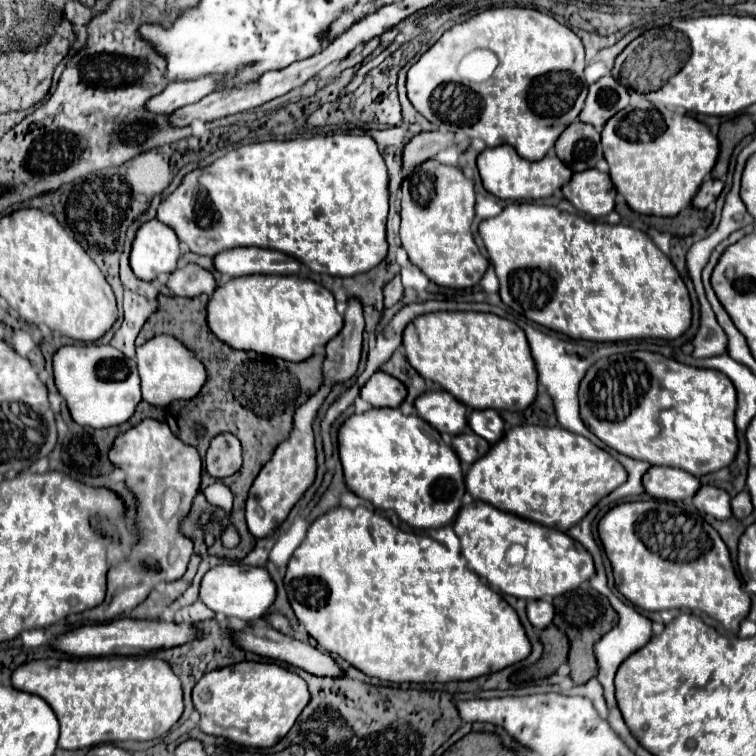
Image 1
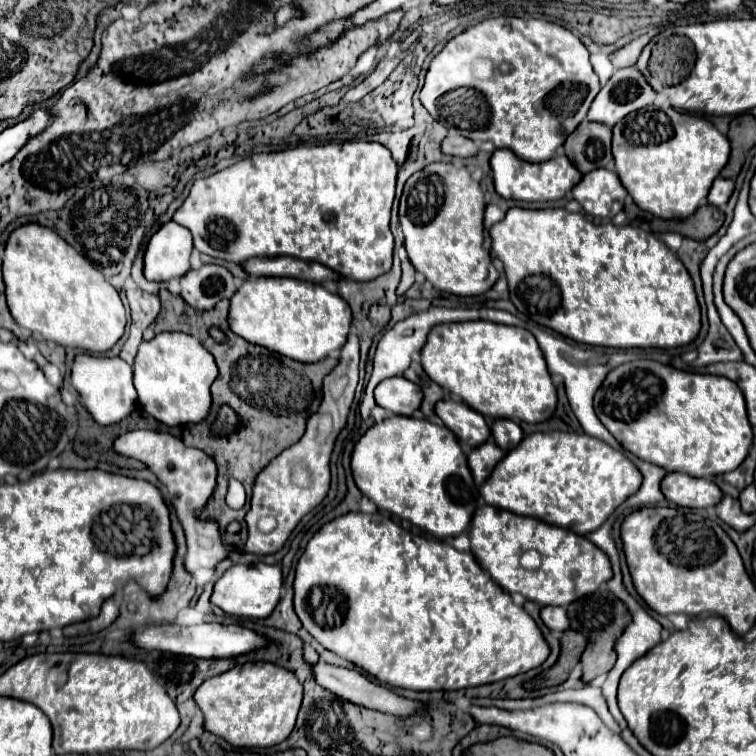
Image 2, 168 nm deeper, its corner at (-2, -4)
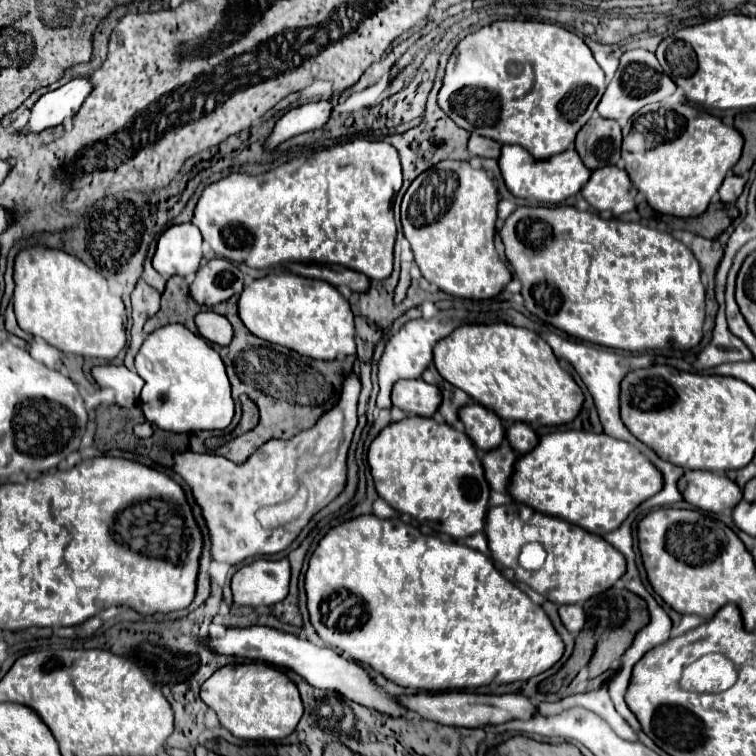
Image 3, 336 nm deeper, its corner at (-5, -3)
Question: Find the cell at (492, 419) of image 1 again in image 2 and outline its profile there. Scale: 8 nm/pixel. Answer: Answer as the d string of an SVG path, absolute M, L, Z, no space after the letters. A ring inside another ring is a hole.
M496 420L492 424L492 438L504 452L510 452L510 448L516 448L522 442L524 432L512 420Z

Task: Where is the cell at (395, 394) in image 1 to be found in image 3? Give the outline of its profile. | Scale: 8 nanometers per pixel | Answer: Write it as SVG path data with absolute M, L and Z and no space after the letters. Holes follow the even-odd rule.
M423 379L397 381L391 389L391 401L407 413L431 417L441 403L441 391Z

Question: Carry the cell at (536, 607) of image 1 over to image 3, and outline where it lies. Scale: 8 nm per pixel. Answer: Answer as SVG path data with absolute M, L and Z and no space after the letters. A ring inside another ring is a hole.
M561 605L559 617L561 617L565 629L573 635L577 635L585 625L585 613L583 613L581 605Z

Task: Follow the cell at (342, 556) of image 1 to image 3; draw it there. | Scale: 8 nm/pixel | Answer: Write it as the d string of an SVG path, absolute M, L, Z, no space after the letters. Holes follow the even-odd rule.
M361 515L357 519L345 521L337 527L333 527L317 545L309 559L309 567L305 573L305 593L307 593L307 611L311 617L311 625L315 627L317 635L341 651L341 655L359 661L363 665L369 665L389 681L401 685L401 687L411 687L419 691L447 691L447 689L467 689L467 687L481 687L489 683L513 683L513 681L525 681L533 675L539 675L553 667L565 647L557 631L553 629L549 617L545 611L535 605L517 585L507 581L501 571L493 565L493 561L465 545L459 543L443 543L439 537L433 535L423 535L419 529L401 523L399 519L377 519L375 515Z

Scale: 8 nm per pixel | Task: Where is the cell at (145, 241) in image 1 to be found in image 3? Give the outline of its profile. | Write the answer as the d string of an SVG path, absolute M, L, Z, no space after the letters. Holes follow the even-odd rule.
M193 223L169 227L157 241L153 255L155 271L163 277L195 273L203 257L201 241L201 233Z

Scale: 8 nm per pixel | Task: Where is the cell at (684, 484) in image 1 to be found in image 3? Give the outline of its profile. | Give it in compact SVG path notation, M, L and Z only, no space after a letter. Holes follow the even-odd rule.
M685 471L677 487L687 503L711 513L733 509L743 499L737 483L709 471Z

